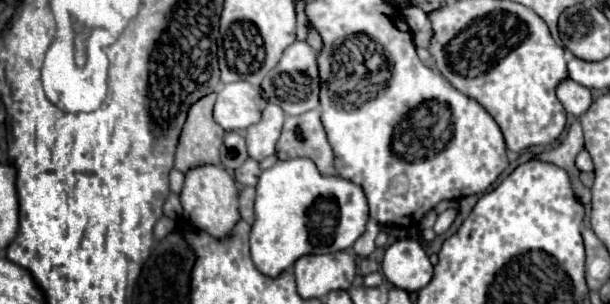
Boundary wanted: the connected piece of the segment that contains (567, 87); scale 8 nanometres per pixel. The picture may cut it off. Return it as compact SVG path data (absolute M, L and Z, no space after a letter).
M570 77L560 81L560 85L556 87L556 95L558 95L562 107L566 109L566 113L576 115L576 117L580 117L592 103L590 89L572 81Z

